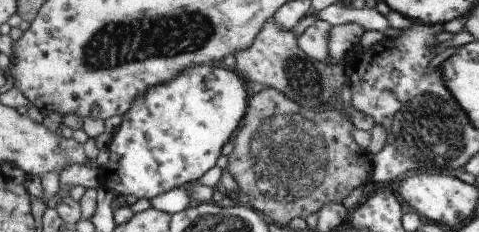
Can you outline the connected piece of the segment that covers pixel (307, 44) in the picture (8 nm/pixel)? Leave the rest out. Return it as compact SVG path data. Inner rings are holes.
M316 20L297 36L296 42L299 49L307 57L325 62L331 60L328 50L329 23L323 20Z

